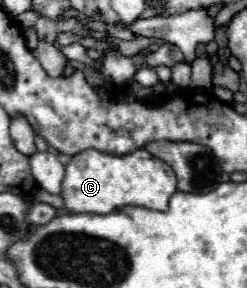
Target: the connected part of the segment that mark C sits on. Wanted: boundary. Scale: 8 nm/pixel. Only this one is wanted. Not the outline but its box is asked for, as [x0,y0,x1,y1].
[63,149,177,213]

